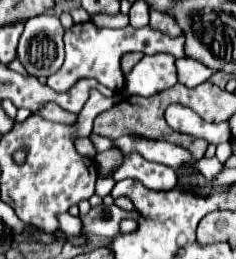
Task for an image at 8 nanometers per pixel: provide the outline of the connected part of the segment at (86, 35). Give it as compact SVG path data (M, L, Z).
M90 21L88 23L76 23L72 29L68 29L64 35L64 45L66 45L64 63L54 75L48 77L48 85L58 93L68 91L70 87L74 87L74 83L78 79L86 79L86 77L94 77L102 85L110 85L112 91L122 91L124 73L120 69L120 57L126 51L142 51L148 55L162 51L162 53L172 53L174 57L184 55L184 37L170 39L168 35L162 35L160 31L154 31L150 27L134 29L130 25L122 27L122 29L98 29Z

